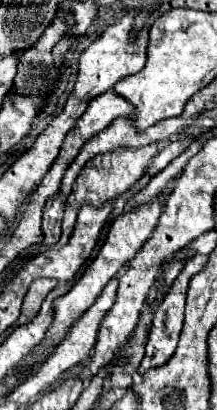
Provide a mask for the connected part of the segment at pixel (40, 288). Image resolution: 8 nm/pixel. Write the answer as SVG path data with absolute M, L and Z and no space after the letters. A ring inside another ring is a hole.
M39 278L37 282L33 282L29 286L29 292L25 296L23 308L21 308L21 318L17 320L17 324L27 324L31 322L33 316L37 316L41 302L45 300L45 296L57 286L57 282L53 282L53 278Z

